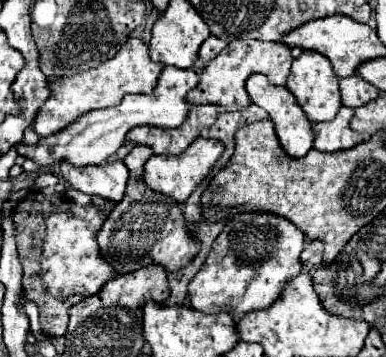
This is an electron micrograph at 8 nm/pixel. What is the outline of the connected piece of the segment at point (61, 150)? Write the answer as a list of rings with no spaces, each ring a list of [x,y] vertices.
[[[206,38],[204,44],[200,46],[198,58],[194,62],[192,68],[186,70],[162,70],[158,86],[154,88],[152,94],[126,94],[126,98],[122,98],[122,102],[114,108],[104,108],[104,110],[92,110],[90,114],[84,114],[82,118],[78,118],[78,122],[74,122],[72,126],[68,126],[66,130],[60,130],[60,134],[52,134],[48,138],[40,138],[38,144],[34,146],[26,146],[20,144],[18,146],[18,154],[32,158],[34,162],[38,162],[40,166],[52,166],[56,160],[68,160],[74,166],[88,166],[88,164],[104,164],[126,140],[126,134],[134,128],[134,126],[142,126],[142,124],[150,124],[150,126],[162,126],[162,128],[178,128],[184,120],[186,114],[190,110],[190,102],[186,102],[186,94],[200,82],[200,74],[204,70],[204,66],[216,58],[228,42],[220,40],[220,38]]]

